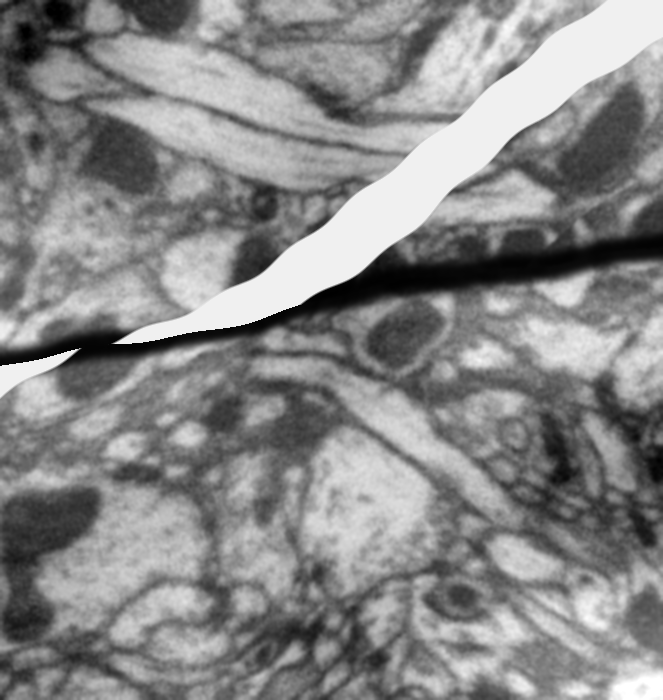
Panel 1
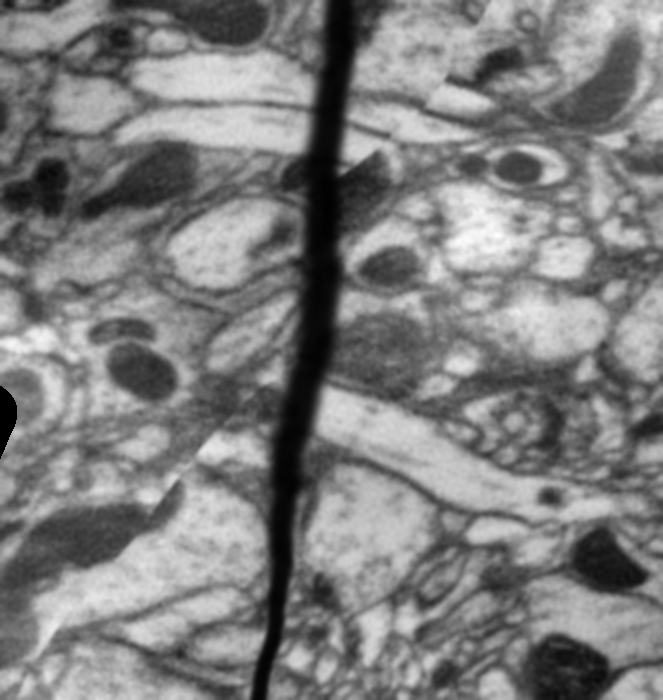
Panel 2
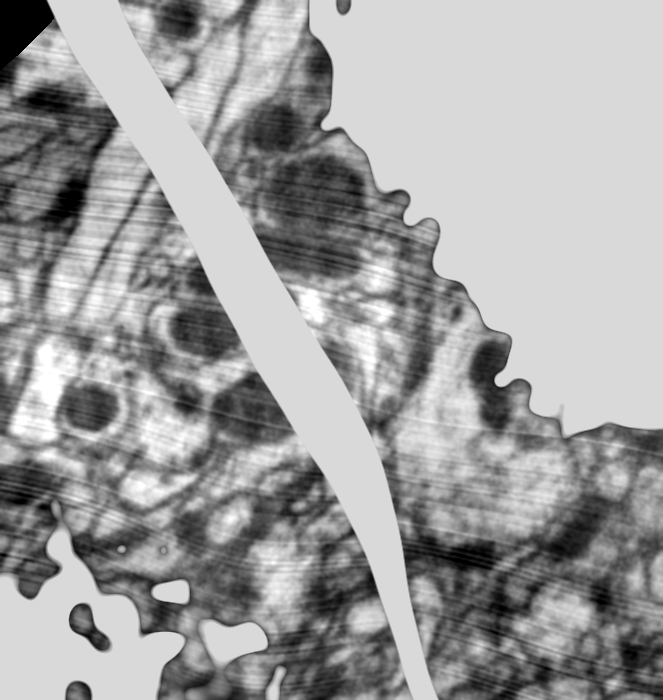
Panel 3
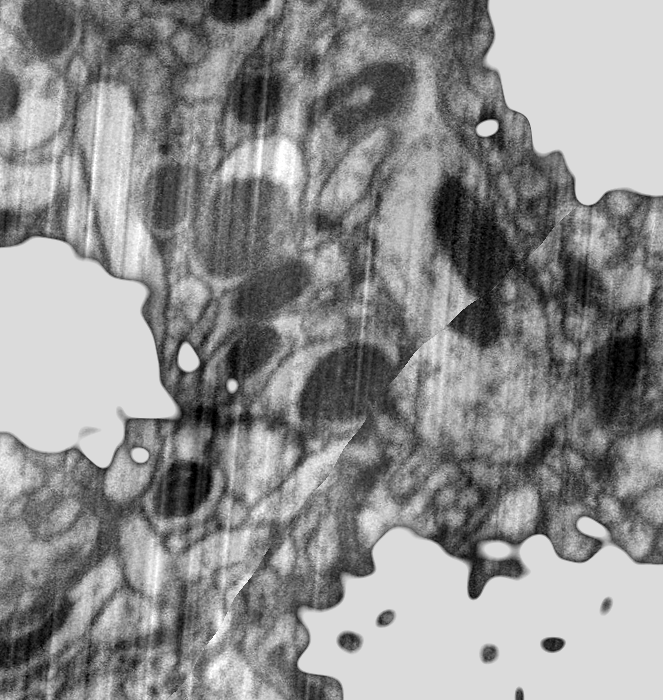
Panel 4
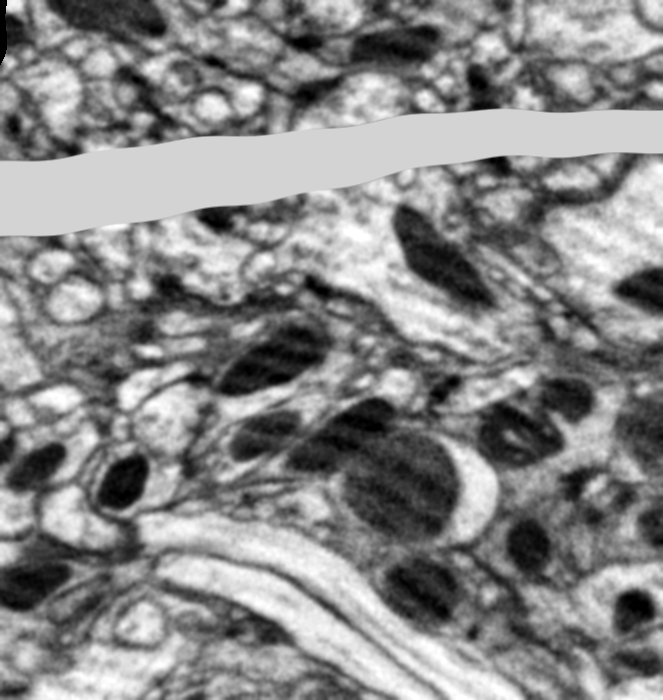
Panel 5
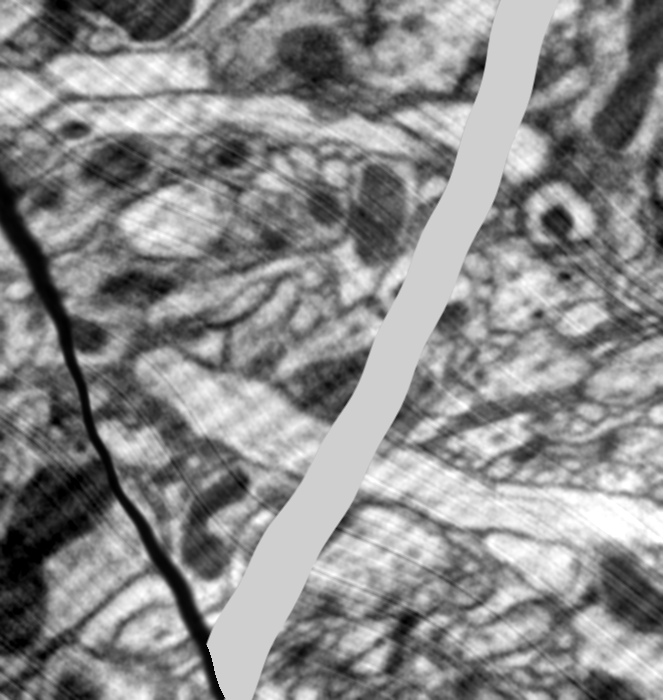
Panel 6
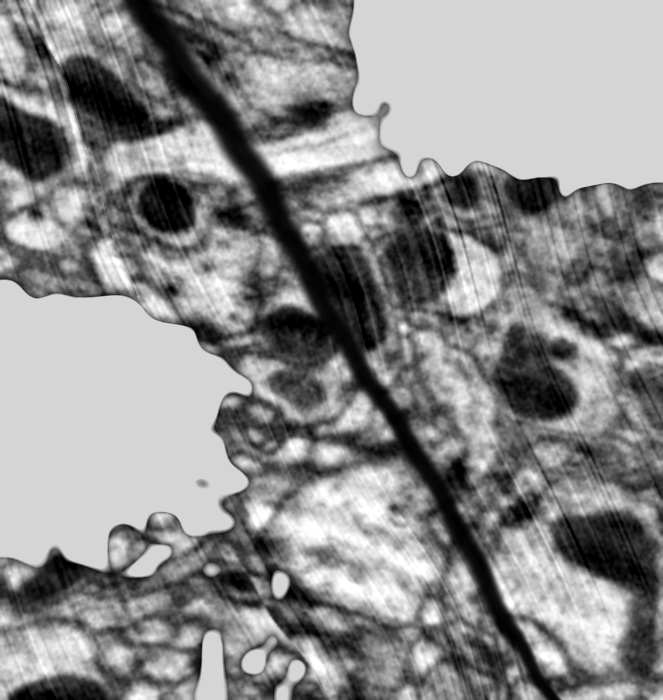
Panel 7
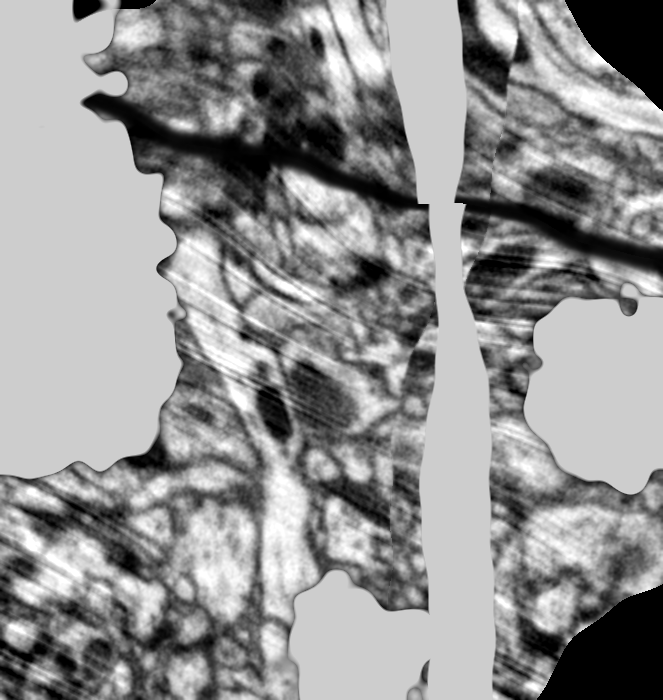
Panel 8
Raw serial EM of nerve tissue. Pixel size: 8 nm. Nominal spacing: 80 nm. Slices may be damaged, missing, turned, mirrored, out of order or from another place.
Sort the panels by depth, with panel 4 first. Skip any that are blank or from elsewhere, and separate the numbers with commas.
4, 5, 3, 7, 1, 2, 6, 8

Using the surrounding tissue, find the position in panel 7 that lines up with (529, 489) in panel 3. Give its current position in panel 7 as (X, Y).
(378, 586)

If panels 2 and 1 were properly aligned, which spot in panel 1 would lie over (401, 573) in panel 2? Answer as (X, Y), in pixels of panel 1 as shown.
(417, 563)

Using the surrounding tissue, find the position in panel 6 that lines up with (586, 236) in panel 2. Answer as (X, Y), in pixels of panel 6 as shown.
(594, 302)

